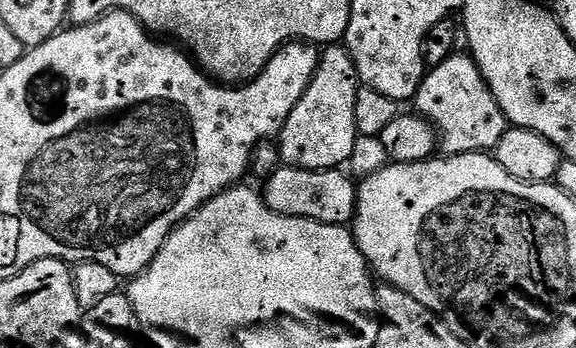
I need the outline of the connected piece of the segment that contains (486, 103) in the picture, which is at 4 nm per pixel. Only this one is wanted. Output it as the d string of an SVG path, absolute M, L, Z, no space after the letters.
M455 55L433 66L423 77L412 105L417 116L434 126L437 144L448 157L493 151L508 128L500 103L496 103L478 64L469 55Z

